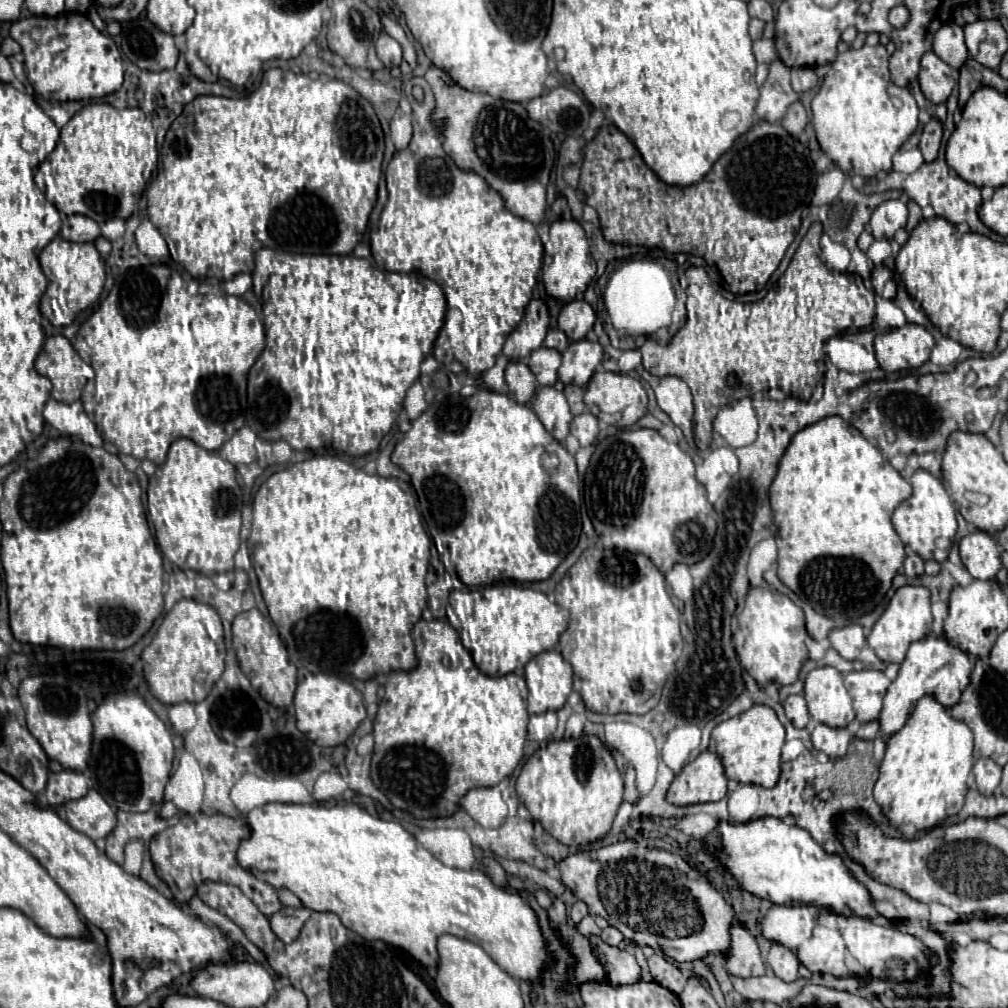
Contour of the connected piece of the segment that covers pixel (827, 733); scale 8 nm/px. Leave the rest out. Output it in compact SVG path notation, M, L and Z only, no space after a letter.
M819 724L811 732L811 742L815 750L827 754L833 760L833 758L841 758L847 752L851 734L847 728L829 728L825 724Z

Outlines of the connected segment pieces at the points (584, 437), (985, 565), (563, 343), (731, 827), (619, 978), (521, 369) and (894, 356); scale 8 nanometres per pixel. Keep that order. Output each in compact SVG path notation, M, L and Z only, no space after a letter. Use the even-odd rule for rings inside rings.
M589 412L575 416L573 422L571 422L571 434L579 440L581 446L593 444L595 438L597 438L597 434L599 434L597 418L593 414L589 414Z
M973 532L959 542L959 554L969 574L977 580L995 580L1001 568L1001 552L987 532Z
M551 330L551 332L547 334L543 346L553 348L553 350L557 350L557 352L563 352L563 350L569 346L569 340L567 340L567 336L565 336L561 330Z
M761 818L751 820L745 824L729 824L721 822L707 838L709 850L717 854L723 862L723 866L737 878L743 890L765 898L773 904L783 906L831 906L835 914L843 916L859 916L859 918L877 918L879 912L873 906L873 898L869 890L857 882L857 878L851 874L851 870L845 866L841 856L827 854L823 846L819 846L807 830L803 830L795 824L789 826L779 818Z
M587 936L595 956L599 958L599 962L603 964L607 978L613 984L635 984L639 982L639 966L633 958L633 954L629 954L627 950L619 950L617 946L609 946L607 942L601 940L601 936Z
M509 362L505 370L505 380L509 386L509 394L515 402L529 404L533 400L537 392L537 382L525 362Z
M905 324L875 336L875 358L887 372L917 368L929 360L935 340L923 326Z

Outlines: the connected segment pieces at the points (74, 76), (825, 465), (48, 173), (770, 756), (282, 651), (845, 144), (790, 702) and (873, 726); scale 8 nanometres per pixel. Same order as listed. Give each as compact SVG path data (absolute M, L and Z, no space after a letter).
M67 12L57 18L23 18L11 24L11 38L21 44L29 84L53 102L89 100L117 92L124 82L121 54L111 36L101 34L85 14Z
M829 416L823 418L807 428L803 428L799 434L795 434L795 438L791 440L791 446L787 448L785 456L779 462L779 470L777 476L769 488L769 498L771 498L771 510L773 510L773 520L779 532L779 580L791 588L805 604L809 604L815 612L825 614L829 618L833 618L835 622L855 622L861 616L869 614L879 602L883 602L883 598L887 596L889 588L891 588L891 580L897 574L897 570L903 566L905 560L905 544L901 542L901 538L897 536L893 524L891 524L891 514L893 510L911 496L911 484L881 456L881 450L877 446L873 446L867 438L863 438L863 434L859 430L855 430L853 426L849 428L849 424L839 418L839 416Z
M87 104L87 106L83 106L63 128L61 128L60 131L60 138L59 142L54 149L54 151L49 155L49 157L41 163L38 168L37 172L34 176L34 182L36 186L40 189L45 187L46 191L43 191L45 193L46 199L47 199L47 214L57 214L59 212L59 218L61 218L61 225L62 225L62 216L63 215L72 215L72 214L83 214L83 216L89 216L89 218L93 218L95 222L105 222L105 220L111 220L111 218L123 218L123 220L127 220L133 212L135 212L135 208L137 208L137 202L139 202L139 198L141 198L141 194L143 194L143 190L145 190L145 186L147 186L147 182L149 182L149 178L151 178L151 174L153 174L153 170L157 170L157 160L159 160L159 154L157 154L157 144L155 144L155 130L153 130L153 126L151 126L151 120L145 116L145 112L141 110L141 108L125 108L125 110L117 110L117 108L113 108L111 104Z
M755 704L751 710L717 724L711 732L711 742L725 768L729 780L743 784L759 784L765 788L775 786L781 768L781 746L785 744L785 728L777 720L773 708Z
M257 608L241 612L233 620L233 648L237 652L237 660L243 674L247 674L251 686L259 690L263 700L267 700L275 708L285 708L293 702L297 686L297 668L291 664L287 648L281 642L275 624L269 622Z
M863 46L859 50L841 52L835 62L831 62L829 72L823 78L823 84L817 96L811 102L815 112L815 134L821 150L837 164L847 176L865 176L873 178L877 172L889 172L893 168L893 154L903 146L903 142L917 130L917 102L907 88L891 86L887 70L889 54L885 46Z
M801 694L799 696L789 696L783 702L783 708L785 708L785 714L793 722L795 728L805 728L807 726L807 722L809 722L809 710L807 710L805 698Z
M877 720L875 722L867 722L867 724L859 726L859 730L855 732L855 738L859 738L859 740L873 740L877 736L877 732L879 732L879 722Z

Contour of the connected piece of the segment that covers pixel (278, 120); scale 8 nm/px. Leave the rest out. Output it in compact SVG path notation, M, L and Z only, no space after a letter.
M271 68L263 74L261 86L247 98L221 98L221 96L199 96L183 108L183 114L171 124L165 142L163 142L163 165L154 182L146 189L148 217L155 228L163 234L169 244L171 256L175 262L181 262L189 274L197 276L215 276L219 280L231 280L235 274L251 274L255 268L257 248L277 248L285 252L301 254L351 254L357 242L363 238L363 232L369 222L369 214L377 202L377 184L381 178L383 164L383 130L379 118L375 116L371 104L361 98L351 86L341 80L311 80L307 74L283 72Z

